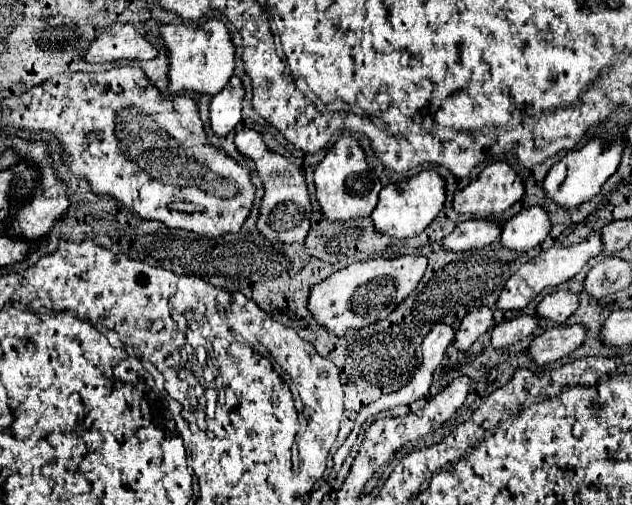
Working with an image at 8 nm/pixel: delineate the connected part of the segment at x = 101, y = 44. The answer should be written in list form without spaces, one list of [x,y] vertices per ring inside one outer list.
[[[112,25],[102,31],[86,53],[88,63],[108,63],[108,61],[138,61],[154,59],[156,49],[146,41],[146,37],[132,25]]]

